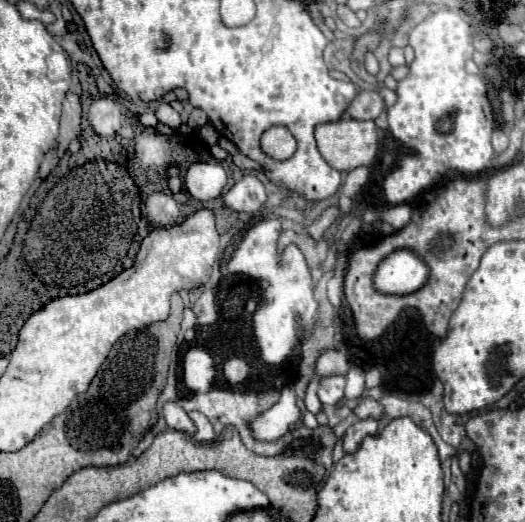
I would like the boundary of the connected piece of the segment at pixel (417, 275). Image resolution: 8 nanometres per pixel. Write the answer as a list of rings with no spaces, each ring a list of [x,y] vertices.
[[[398,250],[380,262],[374,286],[384,294],[410,294],[428,280],[428,266],[416,254]]]

